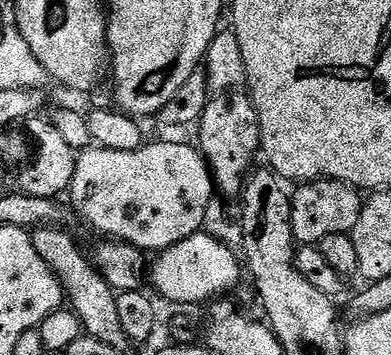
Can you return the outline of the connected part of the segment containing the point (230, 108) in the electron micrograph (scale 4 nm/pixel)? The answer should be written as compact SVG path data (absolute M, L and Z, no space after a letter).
M243 92L212 97L198 120L197 130L197 146L209 164L216 191L220 195L222 192L225 196L240 197L245 191L245 181L254 167L253 155L258 155L261 145L261 127L258 125L258 114L252 99Z

